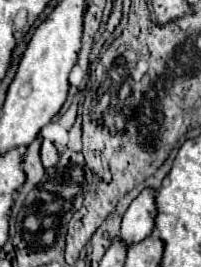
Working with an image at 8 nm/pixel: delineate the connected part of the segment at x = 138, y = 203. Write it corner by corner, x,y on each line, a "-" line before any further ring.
144,188
134,202
128,206
124,220
122,220
122,232
120,238
126,244
136,244
152,234
154,230
154,214
158,214
156,206
156,190

